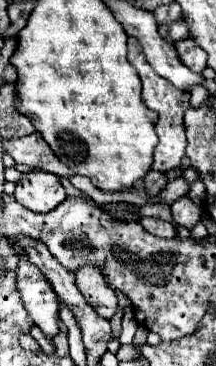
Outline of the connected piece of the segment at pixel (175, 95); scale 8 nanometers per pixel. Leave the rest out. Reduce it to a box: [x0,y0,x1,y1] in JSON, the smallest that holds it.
[129,39,189,171]

